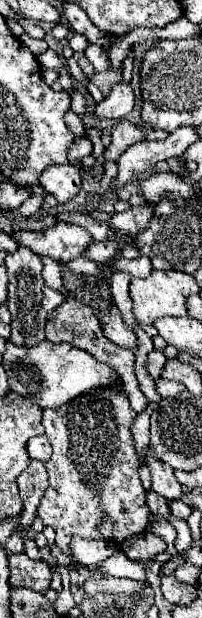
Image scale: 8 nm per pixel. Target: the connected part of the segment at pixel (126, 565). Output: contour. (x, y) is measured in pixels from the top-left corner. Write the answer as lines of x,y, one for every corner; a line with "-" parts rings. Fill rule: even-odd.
116,550
114,556
110,556
108,560
104,560
102,566
100,566
100,570
102,570
106,576
132,578
132,580
138,580
138,582
148,582
146,572
144,572
144,566
142,566
140,562
128,560
122,550

